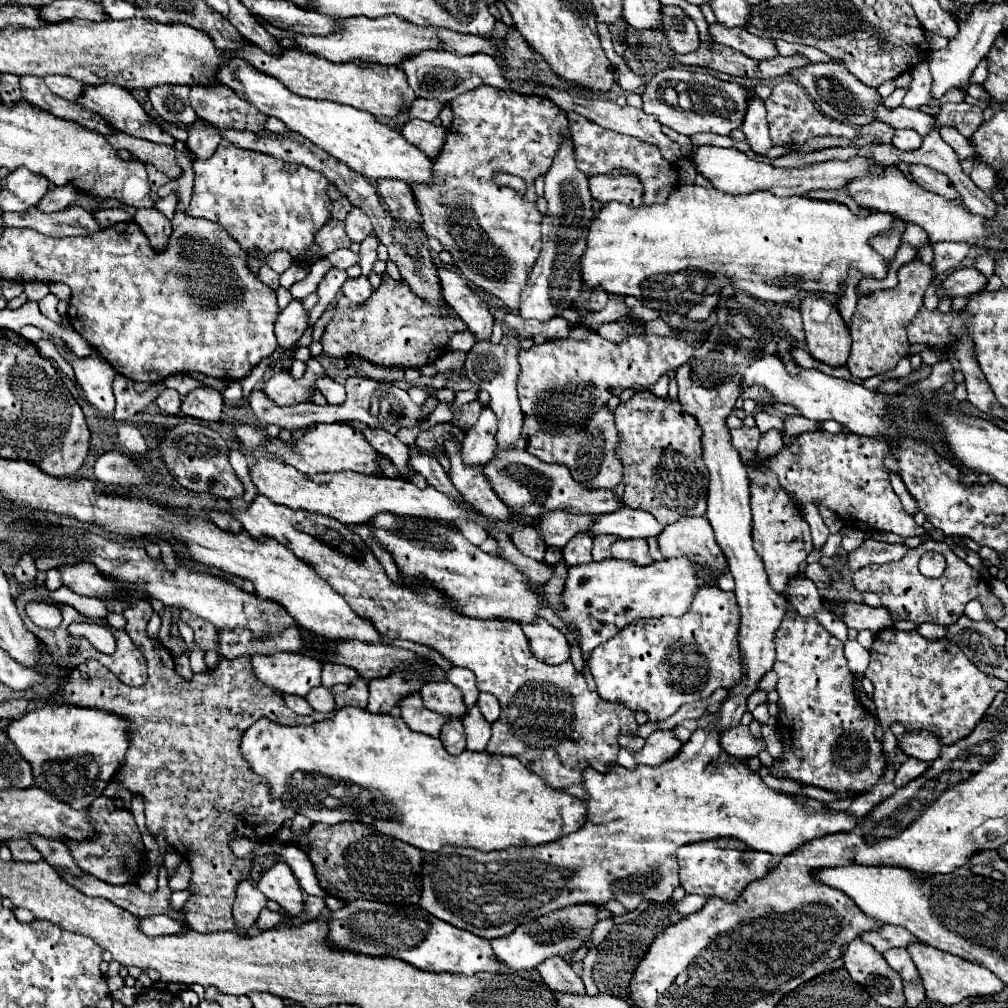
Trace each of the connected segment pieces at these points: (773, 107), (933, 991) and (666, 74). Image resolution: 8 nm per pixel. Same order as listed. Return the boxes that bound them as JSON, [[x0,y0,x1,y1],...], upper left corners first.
[[765,81,859,151],[907,943,1003,1005],[643,67,747,135]]

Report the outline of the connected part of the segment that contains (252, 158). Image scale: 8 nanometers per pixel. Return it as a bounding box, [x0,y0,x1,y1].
[186,139,351,261]

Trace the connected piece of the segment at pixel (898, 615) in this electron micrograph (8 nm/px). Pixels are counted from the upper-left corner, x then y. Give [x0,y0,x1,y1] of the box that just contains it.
[853,539,1005,625]

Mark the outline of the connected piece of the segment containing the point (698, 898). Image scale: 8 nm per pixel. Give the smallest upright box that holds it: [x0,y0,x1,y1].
[675,895,707,915]

